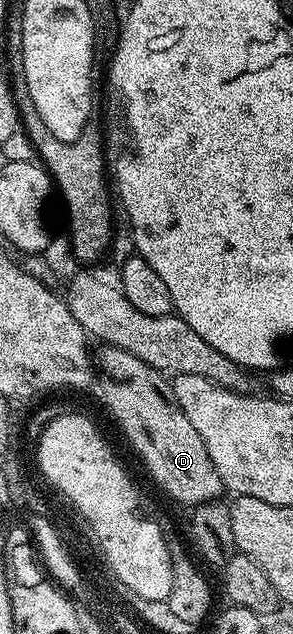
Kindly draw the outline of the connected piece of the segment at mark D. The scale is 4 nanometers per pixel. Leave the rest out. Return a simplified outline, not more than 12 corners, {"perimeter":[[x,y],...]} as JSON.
{"perimeter":[[94,357],[100,395],[155,483],[187,507],[224,491],[163,376]]}

